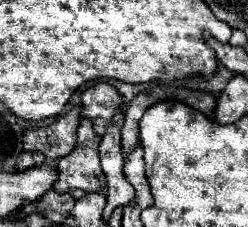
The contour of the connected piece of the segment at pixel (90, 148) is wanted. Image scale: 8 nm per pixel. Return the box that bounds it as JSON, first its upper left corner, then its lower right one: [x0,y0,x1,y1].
[53,119,105,193]

